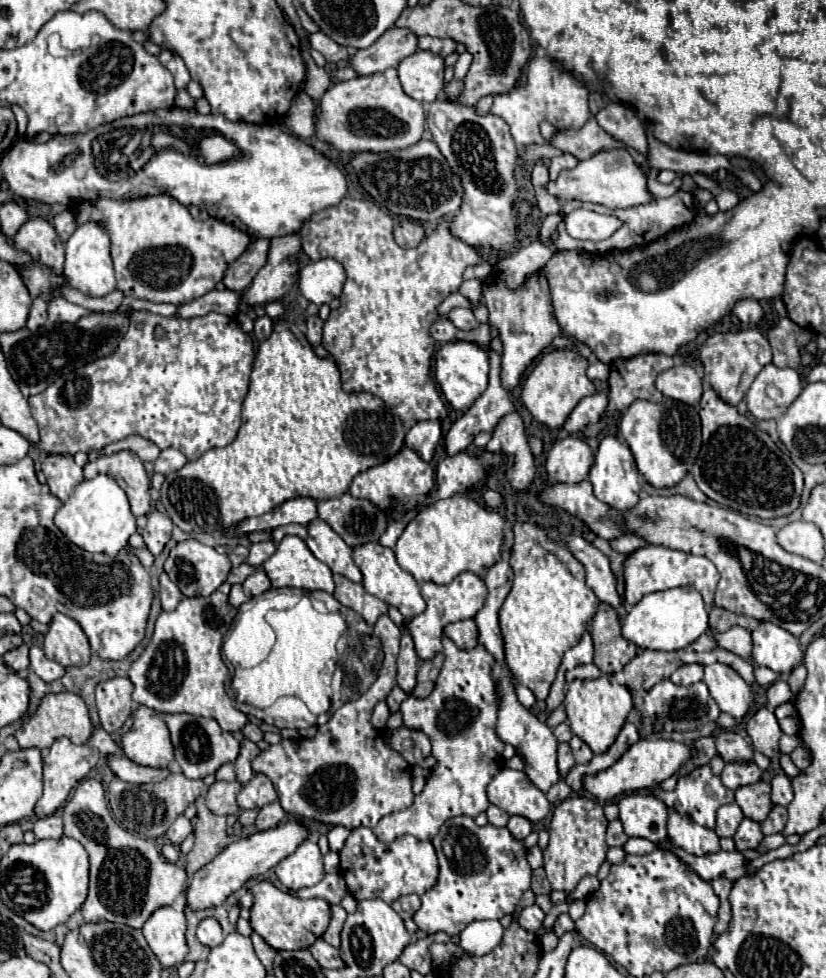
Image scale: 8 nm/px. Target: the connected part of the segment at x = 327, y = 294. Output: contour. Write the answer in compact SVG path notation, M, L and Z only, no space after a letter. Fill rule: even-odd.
M325 258L317 262L309 262L299 272L299 290L301 294L321 306L329 304L333 298L339 298L345 284L345 270L339 262Z

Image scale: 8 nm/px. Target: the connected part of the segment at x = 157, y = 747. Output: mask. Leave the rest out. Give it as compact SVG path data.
M139 706L133 714L133 726L121 738L123 752L141 766L167 768L173 762L173 744L159 712Z

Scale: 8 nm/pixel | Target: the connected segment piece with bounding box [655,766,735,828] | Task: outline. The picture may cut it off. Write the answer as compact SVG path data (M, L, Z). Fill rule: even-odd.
M697 766L697 770L693 770L693 774L681 776L677 780L677 786L675 786L673 792L655 790L655 796L659 800L663 800L669 808L677 810L679 814L689 814L695 822L699 822L701 826L707 826L707 828L715 828L715 812L717 812L719 806L735 802L733 790L723 786L721 778L711 772L711 766Z

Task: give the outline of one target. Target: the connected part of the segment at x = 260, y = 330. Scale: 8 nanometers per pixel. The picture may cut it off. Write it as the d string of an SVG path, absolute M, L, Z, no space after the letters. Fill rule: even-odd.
M265 314L265 316L261 316L261 318L257 318L257 320L255 320L253 334L255 334L255 338L257 338L259 342L263 342L263 340L271 334L271 328L273 328L273 320Z

